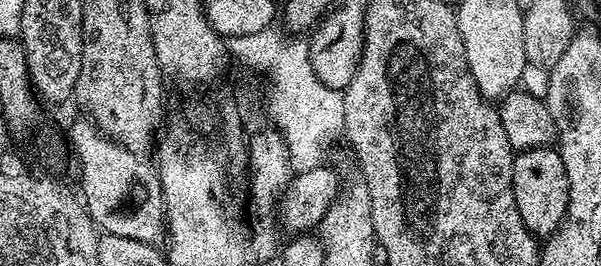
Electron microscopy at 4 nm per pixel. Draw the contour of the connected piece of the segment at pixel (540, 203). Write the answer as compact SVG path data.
M559 148L519 150L512 159L512 190L518 215L522 215L522 223L526 223L532 236L537 239L551 237L566 215L570 195L566 167L560 158Z

